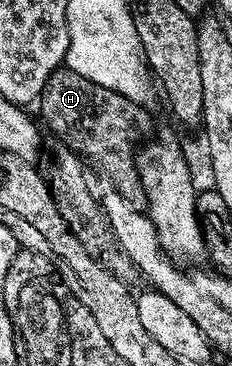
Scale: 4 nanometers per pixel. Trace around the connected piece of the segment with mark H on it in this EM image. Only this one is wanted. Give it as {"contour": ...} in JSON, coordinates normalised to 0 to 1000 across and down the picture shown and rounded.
{"contour":[[[280,183],[250,186],[207,216],[172,268],[177,287],[177,328],[190,342],[198,328],[203,347],[284,393],[272,399],[349,423],[384,448],[392,440],[427,462],[418,470],[474,492],[517,533],[534,533],[534,544],[552,544],[560,563],[625,574],[629,525],[595,475],[586,421],[621,380],[651,372],[651,301]]]}

